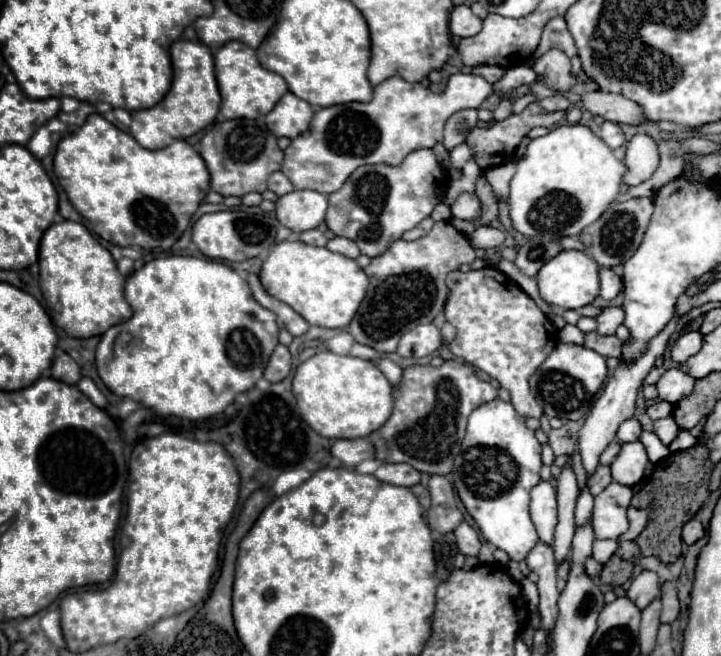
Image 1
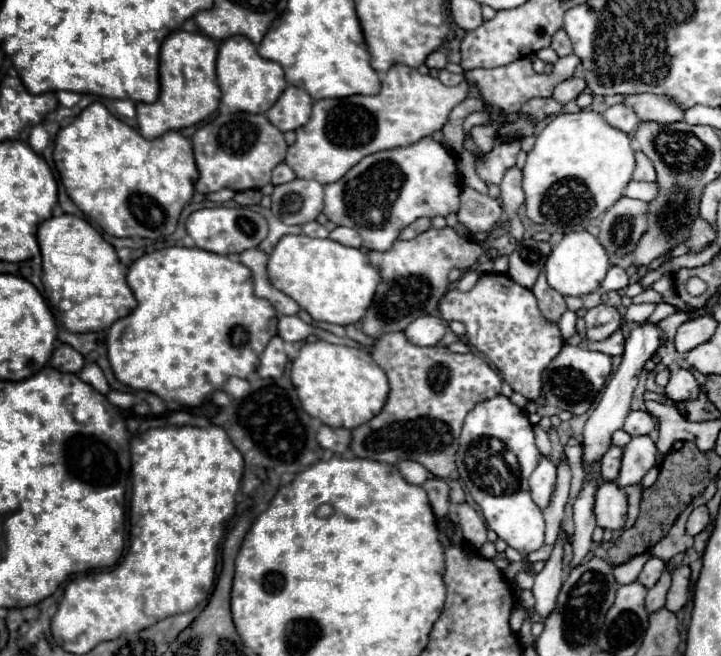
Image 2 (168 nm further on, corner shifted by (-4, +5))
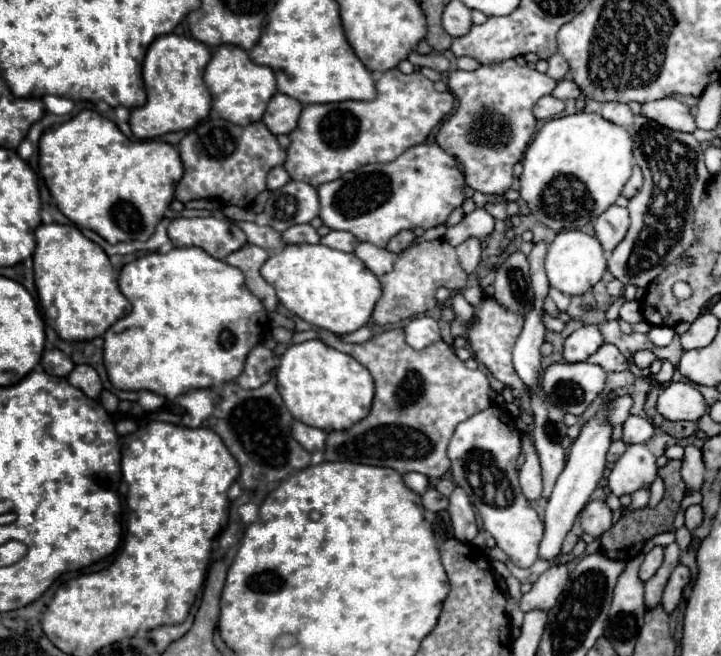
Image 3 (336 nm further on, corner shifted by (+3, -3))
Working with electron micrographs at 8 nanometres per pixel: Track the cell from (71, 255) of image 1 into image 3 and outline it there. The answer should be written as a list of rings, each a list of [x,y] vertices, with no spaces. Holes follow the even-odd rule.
[[[40,225],[34,231],[36,251],[33,270],[35,287],[46,325],[70,341],[90,341],[130,313],[130,303],[118,289],[114,267],[100,245],[90,241],[74,225]]]

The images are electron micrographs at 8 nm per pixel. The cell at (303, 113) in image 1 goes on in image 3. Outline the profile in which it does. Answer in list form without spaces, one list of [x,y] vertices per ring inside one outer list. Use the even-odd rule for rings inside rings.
[[[276,93],[270,99],[270,105],[266,107],[262,121],[274,135],[288,135],[290,131],[296,129],[300,113],[302,113],[300,101],[294,101],[292,97],[286,97],[284,93]]]

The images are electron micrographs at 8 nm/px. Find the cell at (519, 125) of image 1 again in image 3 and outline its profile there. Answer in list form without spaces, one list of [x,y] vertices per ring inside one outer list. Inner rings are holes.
[[[544,95],[542,99],[538,99],[538,103],[534,105],[534,115],[536,119],[550,119],[558,113],[564,111],[564,101],[556,99],[552,95]]]

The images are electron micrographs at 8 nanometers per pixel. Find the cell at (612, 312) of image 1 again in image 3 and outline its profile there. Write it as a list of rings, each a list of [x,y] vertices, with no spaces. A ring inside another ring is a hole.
[[[584,325],[582,329],[574,331],[564,341],[564,361],[566,363],[580,363],[586,361],[598,347],[604,343],[600,331],[594,325]]]

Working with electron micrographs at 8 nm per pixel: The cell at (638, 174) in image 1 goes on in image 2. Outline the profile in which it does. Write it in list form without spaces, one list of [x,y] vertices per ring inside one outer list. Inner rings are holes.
[[[637,151],[637,153],[635,153],[635,159],[637,159],[637,167],[635,167],[633,179],[635,179],[635,181],[655,181],[657,173],[655,173],[651,161],[645,157],[645,153]]]

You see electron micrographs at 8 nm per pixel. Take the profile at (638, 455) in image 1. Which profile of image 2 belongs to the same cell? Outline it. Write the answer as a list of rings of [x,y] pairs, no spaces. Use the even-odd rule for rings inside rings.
[[[633,437],[631,443],[625,445],[623,449],[623,463],[621,463],[621,473],[617,477],[617,483],[621,487],[641,483],[645,473],[655,465],[655,453],[657,447],[651,441],[651,437]]]

